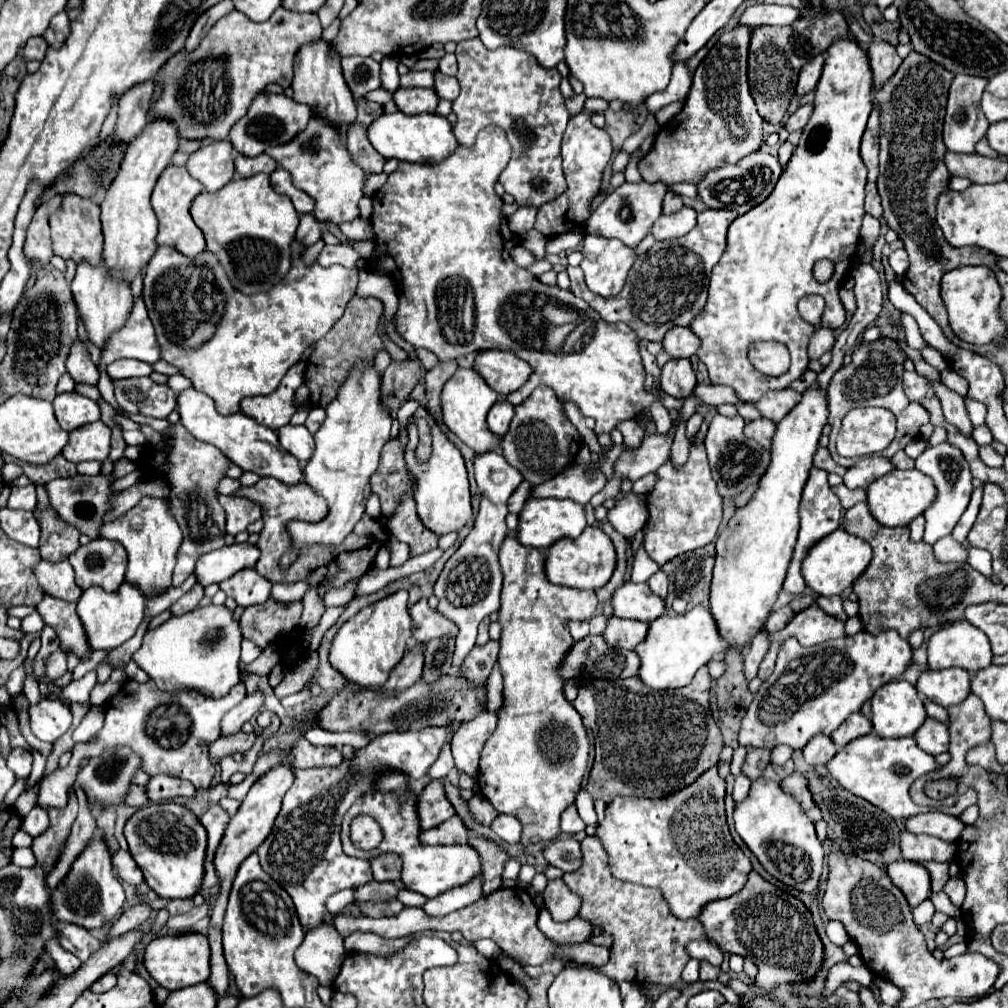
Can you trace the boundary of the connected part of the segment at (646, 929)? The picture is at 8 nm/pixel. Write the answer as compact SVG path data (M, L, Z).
M586 837L582 841L582 855L584 865L574 871L566 873L562 879L566 885L582 897L580 917L586 917L592 925L600 925L606 933L614 939L610 949L610 961L602 967L582 965L582 963L566 963L564 967L588 967L602 975L608 975L614 981L628 981L628 983L650 983L650 985L664 985L676 987L682 983L682 969L690 961L686 953L686 945L694 939L708 941L704 925L698 919L676 919L668 903L662 899L658 889L634 885L628 881L620 881L612 875L608 865L608 853L602 841L594 837Z

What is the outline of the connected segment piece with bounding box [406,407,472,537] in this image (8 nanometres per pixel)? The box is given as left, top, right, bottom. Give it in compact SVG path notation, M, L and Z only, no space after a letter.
M420 407L414 417L424 417L432 431L432 455L426 463L418 463L416 447L418 447L418 427L416 423L408 425L408 445L406 445L406 467L414 473L418 485L414 501L418 505L418 517L422 519L424 527L432 533L446 535L452 531L460 531L472 519L472 505L470 505L470 489L468 489L468 473L464 467L464 459L454 443L444 435L440 425L428 415L424 407Z

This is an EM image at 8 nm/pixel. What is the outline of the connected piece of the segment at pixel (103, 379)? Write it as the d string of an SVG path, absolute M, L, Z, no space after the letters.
M136 299L134 311L132 311L126 327L122 331L118 331L118 335L114 335L114 339L110 339L110 347L106 347L106 351L102 351L102 359L98 365L100 379L97 388L104 400L114 409L120 409L120 407L114 397L112 380L107 375L108 363L112 363L116 359L134 357L138 361L154 365L160 359L160 347L154 337L154 327L152 327L150 319L142 313L146 313L146 307L144 307L142 299Z

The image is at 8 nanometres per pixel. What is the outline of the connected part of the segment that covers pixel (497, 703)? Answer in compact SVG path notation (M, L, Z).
M498 662L494 664L490 679L487 683L487 699L486 711L497 711L503 704L502 699L503 679L499 670Z

